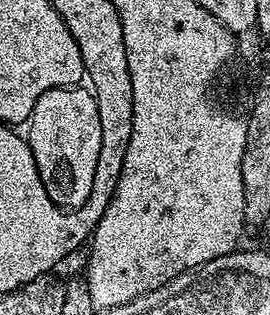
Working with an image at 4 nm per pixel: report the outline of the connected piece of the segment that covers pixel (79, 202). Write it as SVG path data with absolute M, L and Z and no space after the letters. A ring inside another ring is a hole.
M48 93L48 97L36 105L30 133L27 142L42 183L70 181L74 189L74 211L83 210L89 204L90 187L94 187L98 151L102 151L106 139L102 135L102 119L98 119L96 97L88 97L88 93Z

